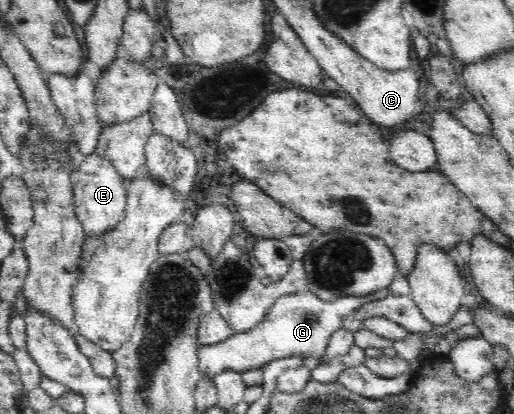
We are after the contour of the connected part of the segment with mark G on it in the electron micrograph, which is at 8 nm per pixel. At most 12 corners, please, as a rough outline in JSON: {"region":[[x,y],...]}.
{"region":[[391,289],[329,301],[283,295],[255,327],[199,346],[214,378],[284,357],[321,357],[367,301]]}

